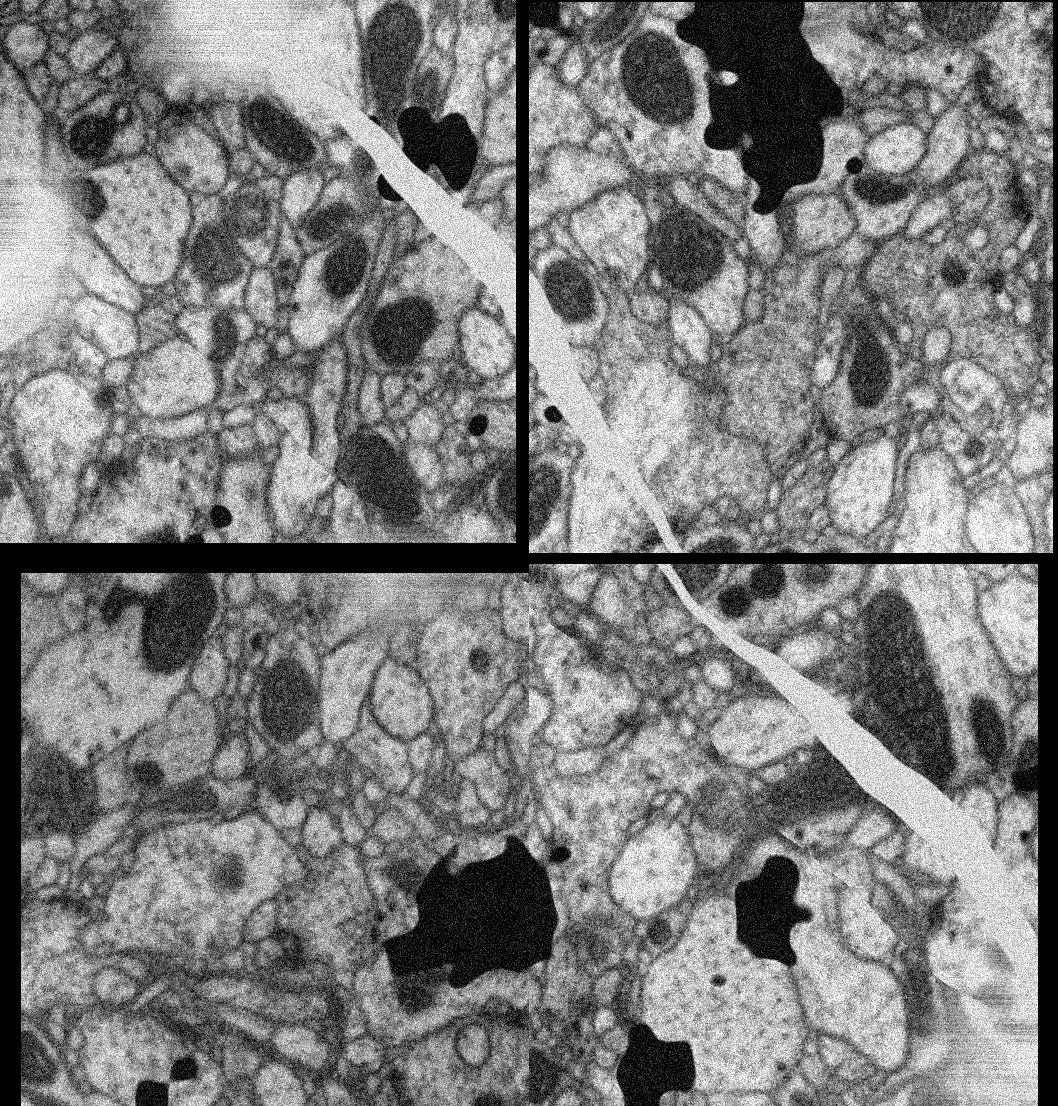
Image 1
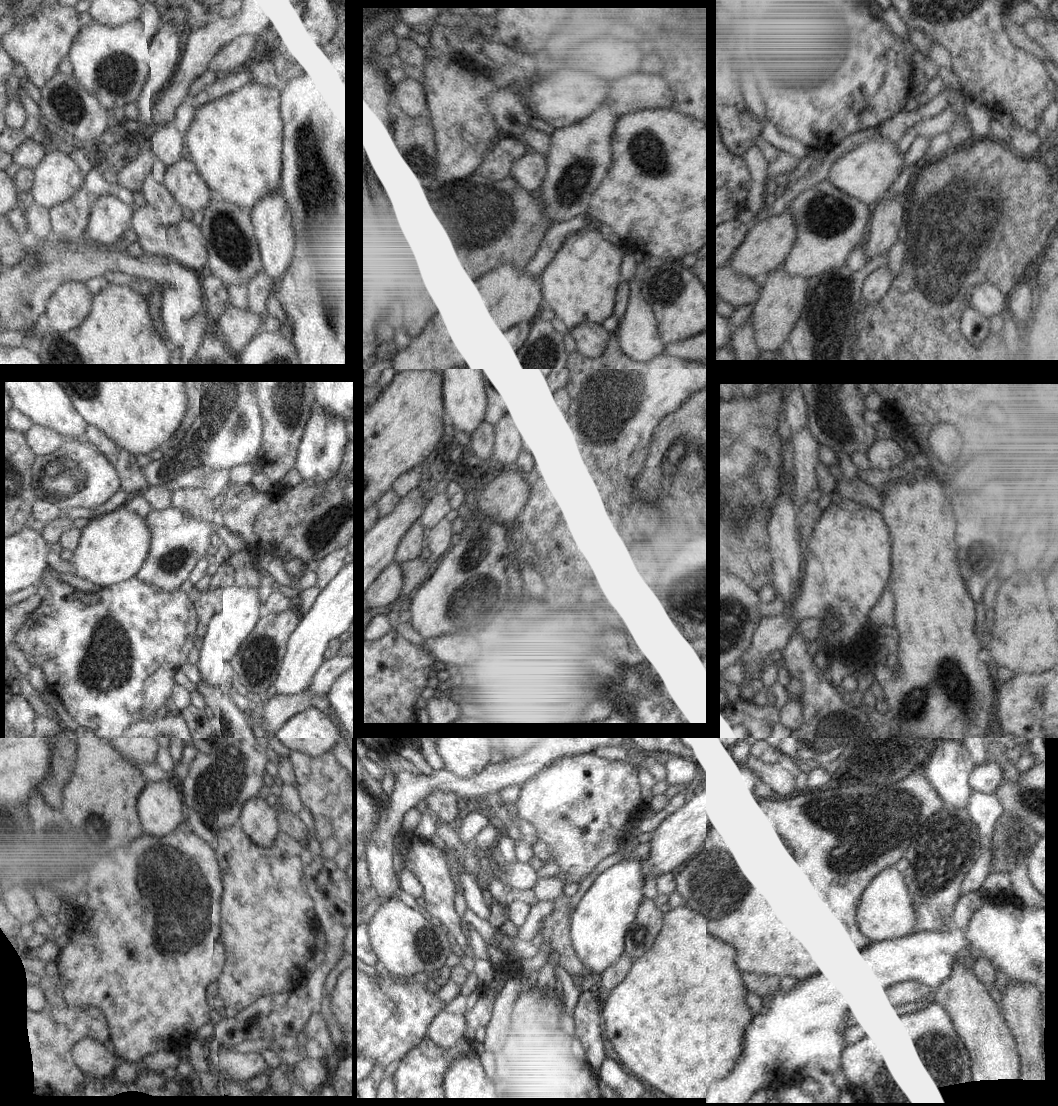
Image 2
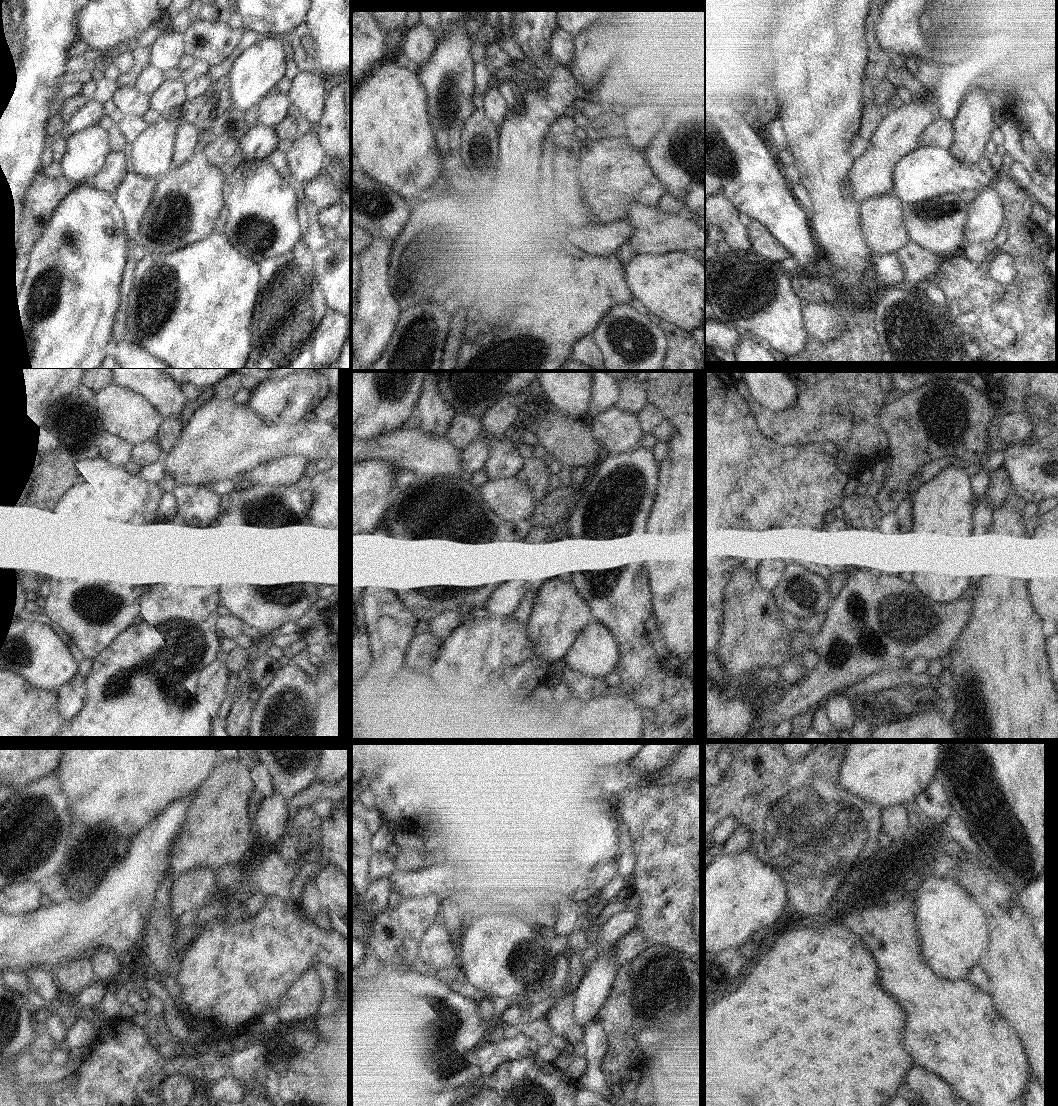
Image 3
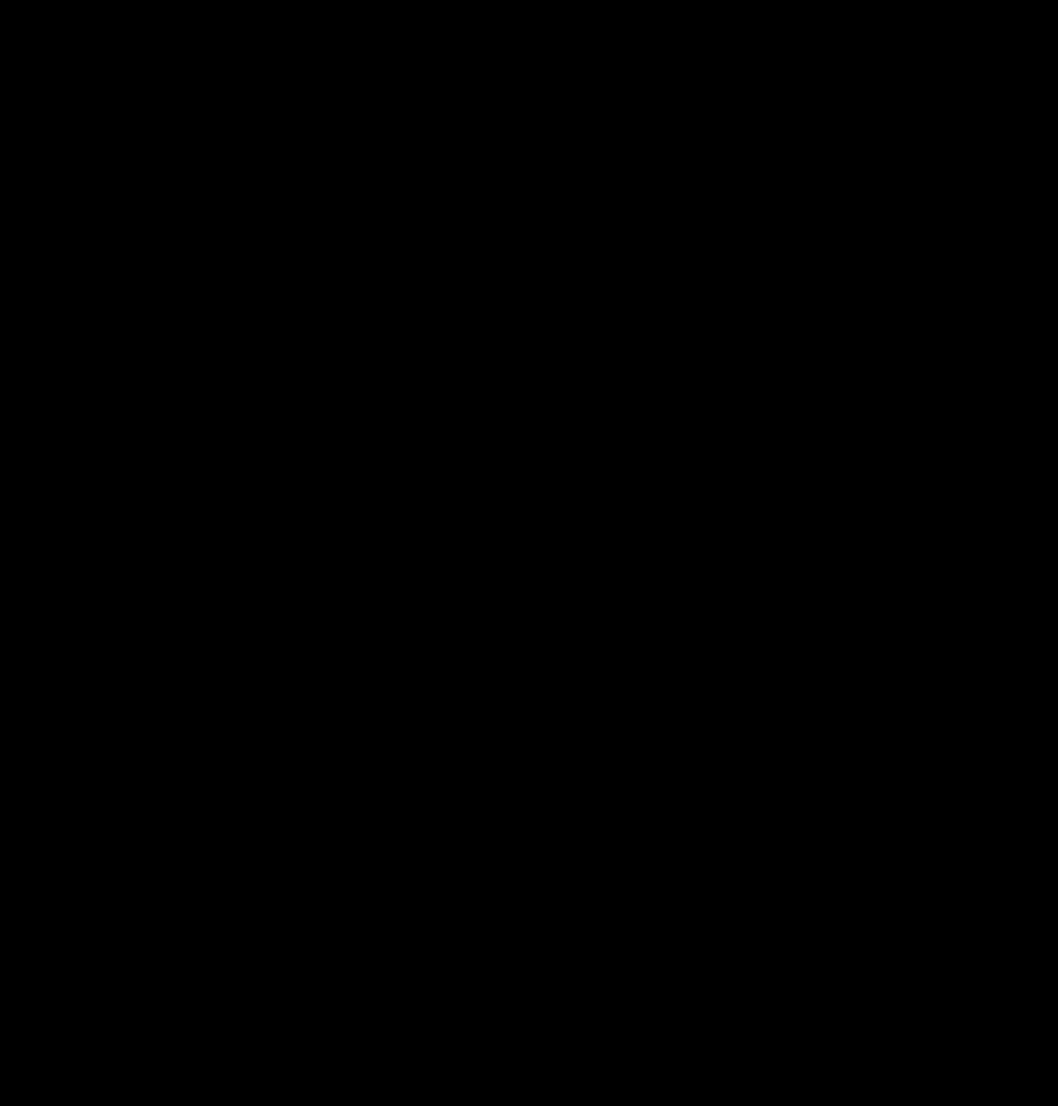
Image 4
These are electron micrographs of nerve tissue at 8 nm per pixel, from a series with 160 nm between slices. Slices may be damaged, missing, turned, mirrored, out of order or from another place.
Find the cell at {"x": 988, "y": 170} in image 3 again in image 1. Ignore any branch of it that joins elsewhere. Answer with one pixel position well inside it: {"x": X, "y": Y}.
{"x": 893, "y": 152}

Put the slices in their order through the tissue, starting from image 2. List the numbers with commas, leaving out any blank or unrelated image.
2, 1, 3

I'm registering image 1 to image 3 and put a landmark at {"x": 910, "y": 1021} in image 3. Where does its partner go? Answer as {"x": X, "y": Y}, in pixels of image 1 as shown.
{"x": 815, "y": 993}

